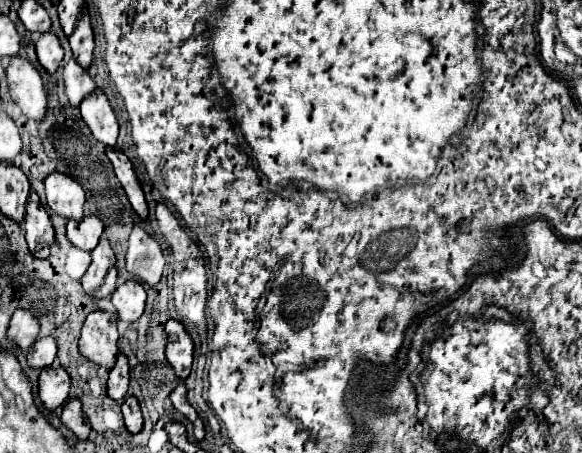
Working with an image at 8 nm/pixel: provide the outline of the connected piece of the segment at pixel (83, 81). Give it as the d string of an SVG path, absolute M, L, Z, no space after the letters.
M74 57L66 63L62 77L64 77L64 85L66 85L66 95L68 95L68 101L72 107L78 107L80 99L96 89L96 83L92 81L92 77L86 73L86 69L82 69L76 63Z

